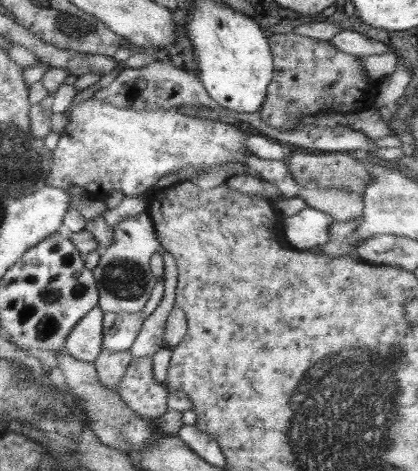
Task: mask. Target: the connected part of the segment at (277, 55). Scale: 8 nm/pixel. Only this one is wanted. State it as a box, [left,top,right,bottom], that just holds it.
[258,33,378,131]

